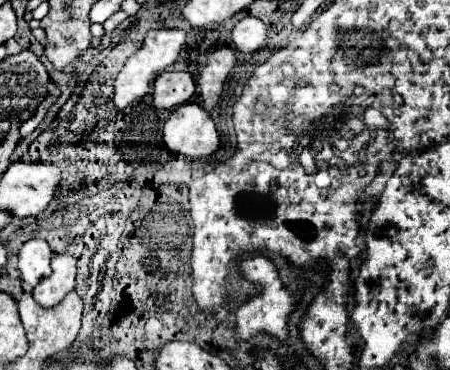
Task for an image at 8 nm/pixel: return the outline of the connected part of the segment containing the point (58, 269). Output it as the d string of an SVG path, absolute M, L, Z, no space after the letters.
M56 255L52 259L52 275L42 279L34 289L34 301L40 307L56 307L74 289L76 259L70 255Z

